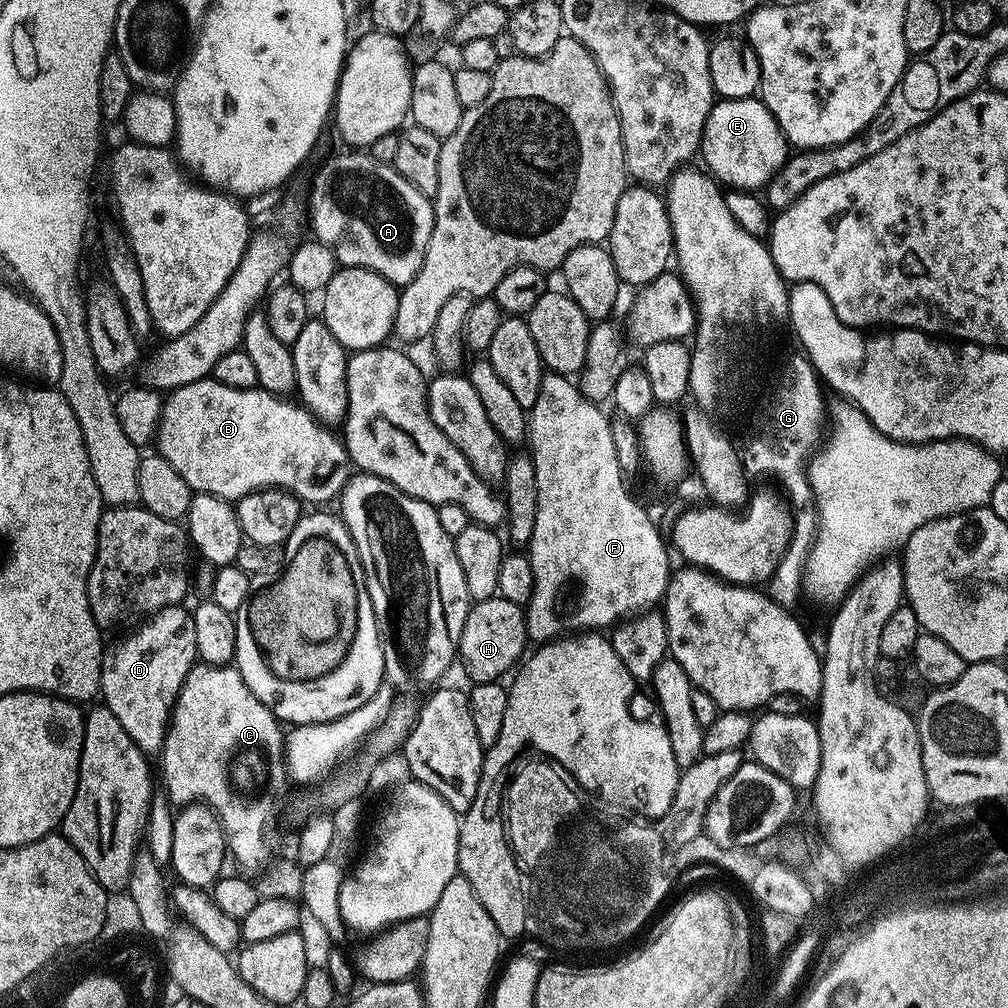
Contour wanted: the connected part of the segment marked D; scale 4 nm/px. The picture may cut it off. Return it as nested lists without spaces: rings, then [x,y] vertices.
[[[184,606],[163,608],[132,631],[136,630],[105,651],[99,695],[104,696],[103,703],[122,722],[133,742],[145,754],[156,754],[164,747],[172,707],[186,682],[186,674],[198,660],[194,618]]]

